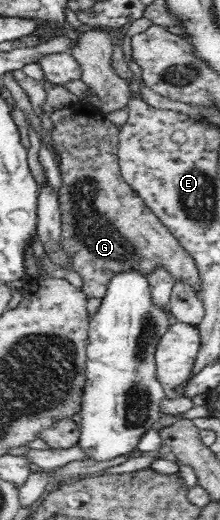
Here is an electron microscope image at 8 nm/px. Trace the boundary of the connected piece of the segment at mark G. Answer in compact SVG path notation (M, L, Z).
M82 103L55 109L50 120L55 125L52 132L55 157L59 163L62 181L58 188L60 234L58 245L64 253L67 268L77 272L83 282L83 293L88 298L103 297L109 279L119 271L143 271L149 275L155 266L165 266L176 281L185 281L199 292L199 274L191 254L179 243L179 240L161 222L161 219L144 203L140 195L124 181L119 164L119 145L122 125L116 125L107 119L101 109L93 104Z

